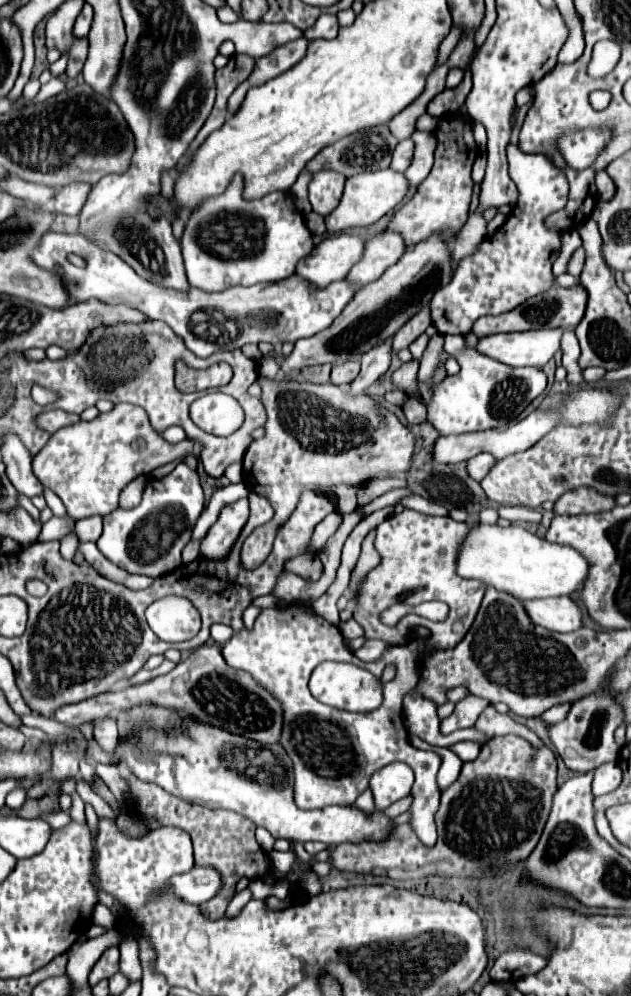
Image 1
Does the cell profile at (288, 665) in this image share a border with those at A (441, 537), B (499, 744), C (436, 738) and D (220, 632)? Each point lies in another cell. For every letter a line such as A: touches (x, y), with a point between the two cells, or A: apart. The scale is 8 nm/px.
A: touches (401, 644)
B: touches (435, 825)
C: touches (401, 711)
D: touches (228, 639)

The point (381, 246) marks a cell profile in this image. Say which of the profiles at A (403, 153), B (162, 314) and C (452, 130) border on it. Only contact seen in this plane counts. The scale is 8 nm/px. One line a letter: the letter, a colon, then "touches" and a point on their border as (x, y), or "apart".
A: apart
B: touches (352, 282)
C: touches (399, 233)

